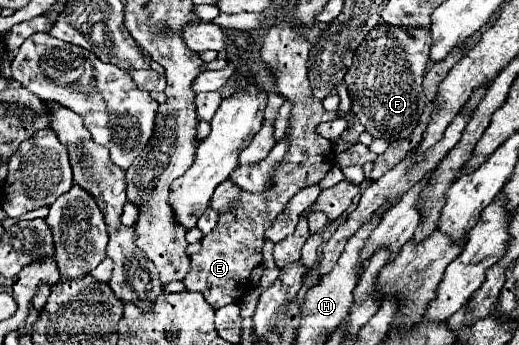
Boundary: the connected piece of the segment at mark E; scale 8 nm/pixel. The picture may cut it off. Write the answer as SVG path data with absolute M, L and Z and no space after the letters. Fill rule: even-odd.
M277 18L263 38L261 60L275 72L277 92L293 102L287 138L291 142L281 166L277 168L277 176L273 180L273 188L263 194L247 194L243 192L235 204L235 210L221 214L215 230L211 230L203 240L203 248L191 256L191 272L185 276L185 286L191 292L201 292L205 300L217 310L221 306L239 302L241 296L249 290L249 274L255 266L263 262L263 244L265 230L277 220L281 210L285 210L289 198L297 194L305 186L319 184L319 180L333 168L335 152L333 144L323 136L315 134L315 126L327 120L335 120L337 114L325 112L321 102L317 102L311 94L307 80L307 62L309 62L311 44L299 34L295 22L287 22Z

